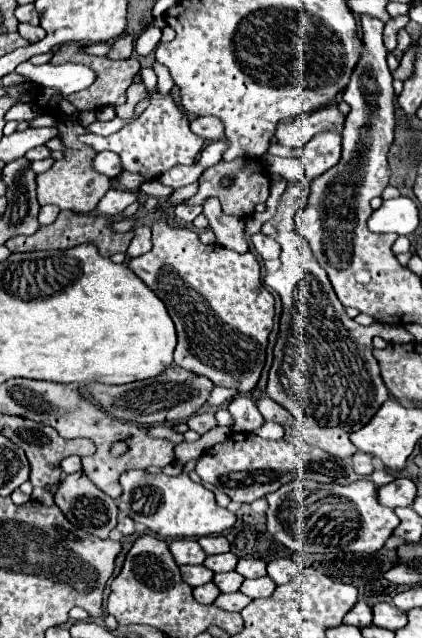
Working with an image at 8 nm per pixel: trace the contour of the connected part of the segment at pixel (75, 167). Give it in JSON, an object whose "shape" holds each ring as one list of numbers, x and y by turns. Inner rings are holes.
{"shape":[[60,119,58,121,58,131,60,131,60,139,64,143,64,159,62,161,54,161,54,165,36,175,36,185,38,185,38,203,40,205,58,205,60,209,70,209,76,213,90,213,96,209,98,201,106,195,106,191,112,187,112,181,98,173,90,161,94,161,96,151,90,149,90,145,82,145,82,141,78,141,78,137,82,133,88,133,88,129,80,123,80,121,70,121,70,119]]}

